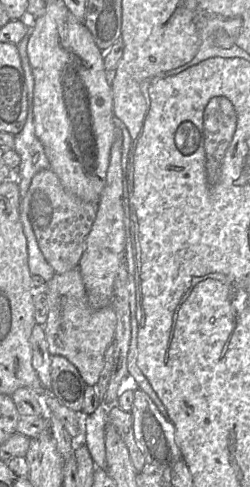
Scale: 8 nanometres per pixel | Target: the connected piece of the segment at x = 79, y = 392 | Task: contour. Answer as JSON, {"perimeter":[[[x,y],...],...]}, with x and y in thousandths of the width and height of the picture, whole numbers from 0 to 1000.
{"perimeter":[[[208,731],[208,803],[228,821],[300,848],[332,848],[348,791],[308,756],[248,731]]]}

